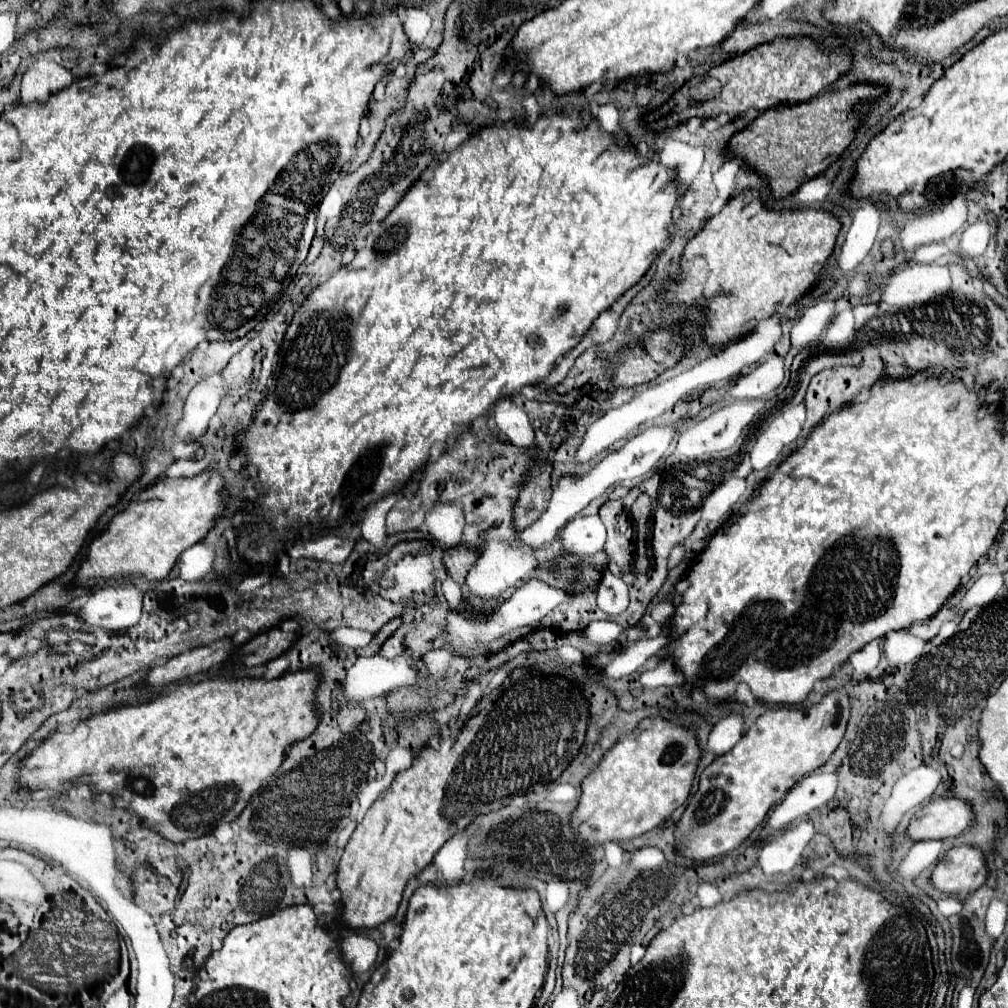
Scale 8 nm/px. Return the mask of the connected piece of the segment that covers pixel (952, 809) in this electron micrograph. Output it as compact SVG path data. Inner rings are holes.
M939 797L929 801L909 823L909 837L913 841L959 837L975 819L973 807L961 797Z

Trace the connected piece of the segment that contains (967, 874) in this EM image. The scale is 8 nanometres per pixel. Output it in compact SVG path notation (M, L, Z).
M959 845L945 853L933 871L933 885L945 893L967 893L979 889L987 879L985 855L977 847Z

